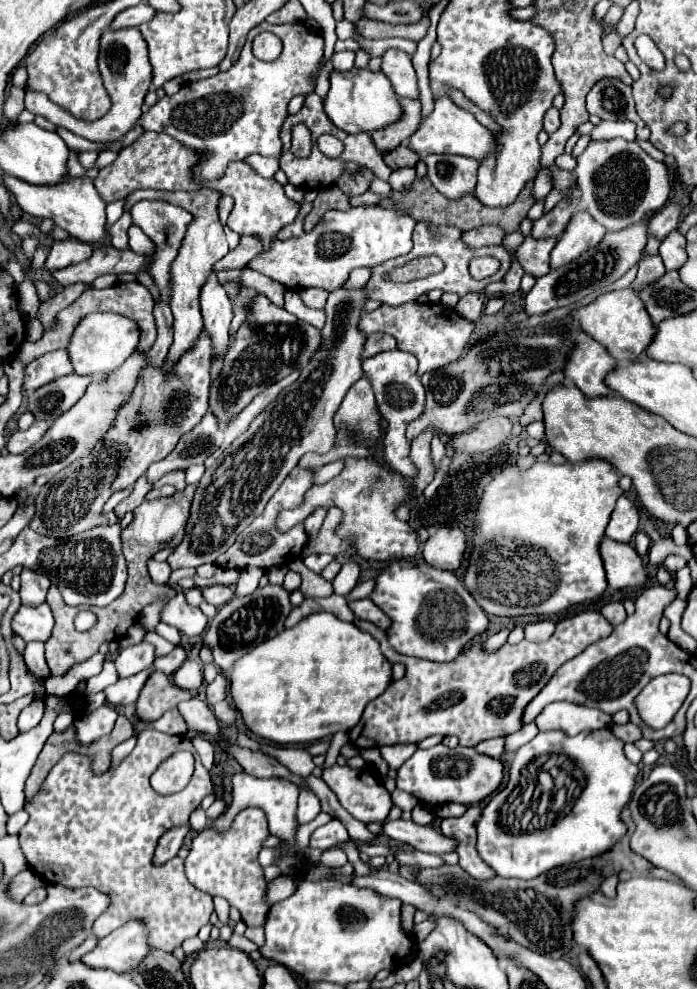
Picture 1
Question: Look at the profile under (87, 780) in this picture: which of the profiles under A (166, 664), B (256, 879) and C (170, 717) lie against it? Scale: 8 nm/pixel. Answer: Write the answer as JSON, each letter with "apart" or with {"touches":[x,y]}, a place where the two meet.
{"A":"apart","B":{"touches":[192,883]},"C":{"touches":[168,733]}}

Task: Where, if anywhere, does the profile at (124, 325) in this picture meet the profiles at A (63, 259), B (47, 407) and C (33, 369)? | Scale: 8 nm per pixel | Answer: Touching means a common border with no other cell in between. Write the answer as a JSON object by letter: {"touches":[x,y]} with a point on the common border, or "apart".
{"A":"apart","B":{"touches":[84,374]},"C":{"touches":[70,360]}}

